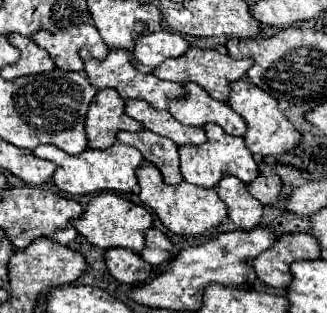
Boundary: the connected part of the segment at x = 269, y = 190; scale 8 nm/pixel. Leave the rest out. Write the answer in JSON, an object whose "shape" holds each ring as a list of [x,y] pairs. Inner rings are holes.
{"shape":[[[258,162],[258,170],[260,174],[246,186],[248,192],[260,200],[262,204],[270,204],[278,200],[280,194],[280,178],[276,172],[272,172],[270,168],[266,168],[264,162]]]}

